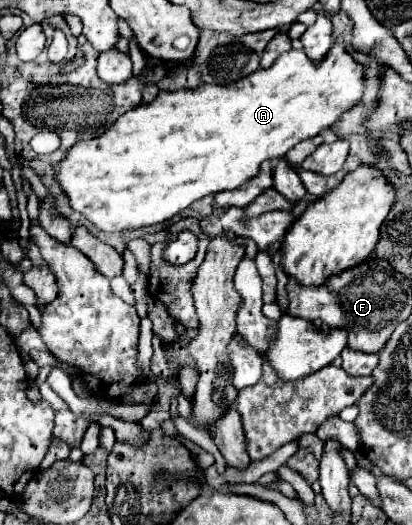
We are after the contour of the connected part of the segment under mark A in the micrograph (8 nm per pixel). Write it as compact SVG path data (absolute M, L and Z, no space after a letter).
M334 42L334 46L328 50L326 58L322 58L318 64L312 62L304 50L290 50L284 52L270 68L260 68L256 72L252 72L250 76L244 76L242 80L228 84L228 86L218 86L218 84L202 84L196 90L176 90L176 92L160 92L150 104L140 104L140 108L128 110L122 118L118 118L110 130L106 130L102 136L94 138L94 140L86 140L86 142L78 142L74 144L74 148L70 148L68 158L64 158L60 162L60 168L56 172L56 178L62 186L62 190L70 196L70 206L82 214L86 214L100 230L106 232L114 232L114 230L122 230L122 228L144 228L144 226L152 226L152 224L160 224L172 216L176 216L178 212L186 210L194 200L208 196L208 194L216 194L216 192L224 192L224 190L232 190L242 186L246 180L250 180L250 176L258 174L258 168L264 160L272 160L272 158L284 158L286 152L290 148L294 148L298 142L314 138L320 130L332 126L334 122L340 120L340 116L348 110L352 110L356 104L360 104L362 94L364 94L364 64L356 62L352 58L350 52L344 50L344 42Z

